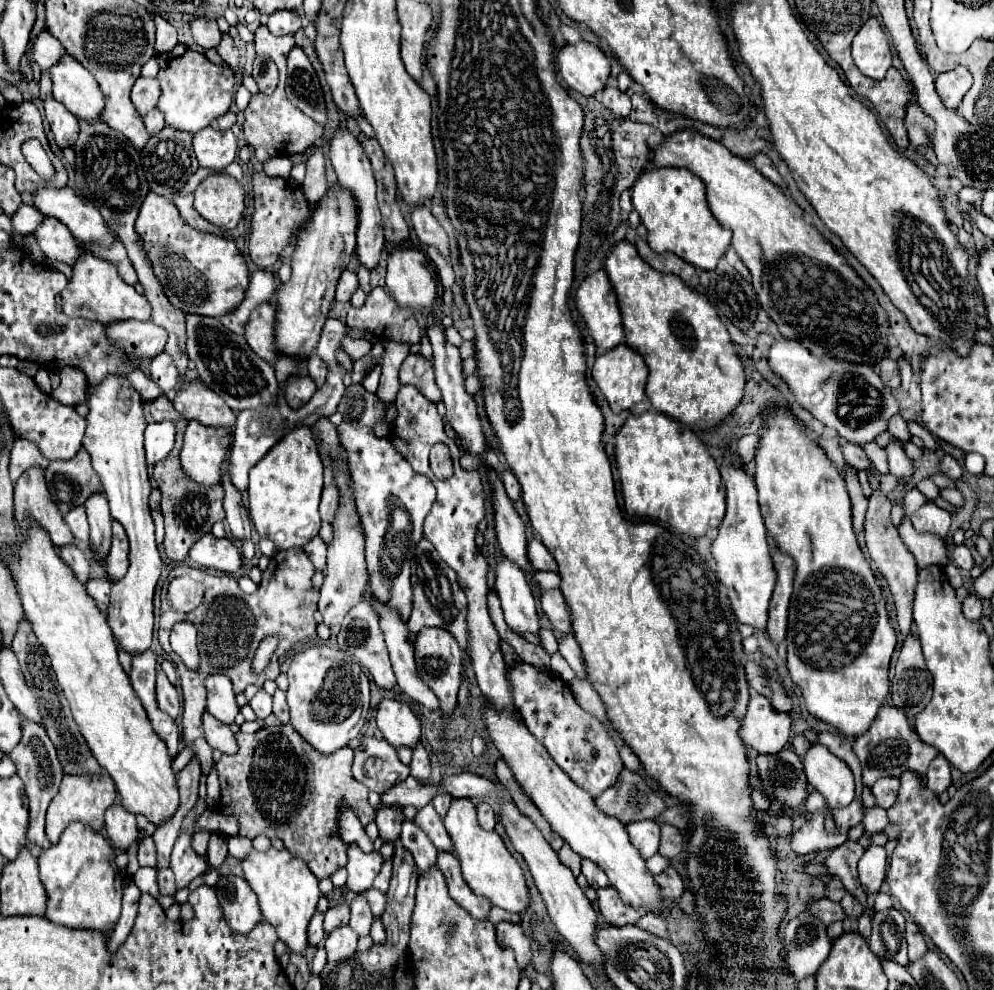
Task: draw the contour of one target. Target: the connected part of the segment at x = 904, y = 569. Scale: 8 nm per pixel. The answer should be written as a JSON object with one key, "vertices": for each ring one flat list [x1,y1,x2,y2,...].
{"vertices":[[875,490,871,494,867,516,865,516,865,540,867,540,867,550,869,550,871,560,877,564,879,572,883,574,883,578,887,580,891,588,895,608,897,608,897,624,901,630,901,638,905,640,909,632,913,630,913,600,915,600,915,588,917,588,917,564,911,552,901,542,897,528,891,522,891,506,893,504,887,500,883,492]]}

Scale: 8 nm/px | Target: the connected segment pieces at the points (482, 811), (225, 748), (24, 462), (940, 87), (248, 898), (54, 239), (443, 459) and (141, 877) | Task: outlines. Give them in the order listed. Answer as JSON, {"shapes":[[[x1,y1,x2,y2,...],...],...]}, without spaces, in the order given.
{"shapes":[[[479,804,479,808,477,808,477,818,479,818,479,824,481,824,485,830,493,830,495,820,497,820,497,814,495,814,495,810,493,810,489,804]],[[203,712,201,720,203,720,203,730,205,730,205,740,207,740,207,744,211,744,211,748,225,752,225,754,237,752,235,736,227,724,221,724,215,716,211,716,207,712]],[[15,438,13,450,11,450,11,462,9,462,9,476,15,482,27,468,31,468,37,460,35,458,43,458,43,454,39,452,39,448,23,438]],[[955,68,951,72,941,72,935,78,937,94,947,108,957,108,961,104,963,96,967,94,967,90,971,88,971,84,973,84,973,78,965,68]],[[227,874,219,876,217,884,213,886,217,892,217,900,221,904,225,922,229,924,231,932,247,934,253,924,261,920,261,910,257,906,257,896,245,882,245,878]],[[43,216,43,220,37,224,31,236,37,240,41,252,47,258,61,260,73,266,75,260,81,256,81,250,77,248,77,240,69,232,69,228,65,228,65,224,53,220,51,216]],[[447,446,431,448,431,470,441,480,447,480,453,474,453,462,451,462,451,454]],[[141,868,141,870,133,876,133,880,135,880,137,888,139,888,141,892,151,894,153,898,157,898,157,896,159,896,159,888,157,888,155,874,157,874,157,870,155,870,155,868]]]}

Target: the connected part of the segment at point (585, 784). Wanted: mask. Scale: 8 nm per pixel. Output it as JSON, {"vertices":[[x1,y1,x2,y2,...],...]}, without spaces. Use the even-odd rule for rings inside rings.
{"vertices":[[519,664,509,668,509,678,513,680,513,698,519,706,521,718,529,732,547,748,553,762,579,786,599,796,605,788,617,782,623,762,613,738,605,732,605,726,597,722,591,714,581,710,575,702,569,684,563,682,555,672,539,672,529,664]]}

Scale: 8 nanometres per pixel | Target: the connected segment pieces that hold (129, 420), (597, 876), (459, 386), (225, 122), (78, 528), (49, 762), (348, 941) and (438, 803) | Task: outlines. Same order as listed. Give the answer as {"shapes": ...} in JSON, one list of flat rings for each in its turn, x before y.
{"shapes":[[[109,374,99,384,87,388,87,406,89,412,85,416,87,432,83,438,83,448,89,452,93,468,103,484,111,506,111,516,123,524,131,544,129,572,125,578,113,582,107,620,121,650,131,656,139,656,151,648,153,592,163,564,153,536,155,526,149,514,151,484,143,450,143,432,147,428,145,408,139,392,129,384,127,378,117,374]],[[583,860,583,874,587,878,587,882,591,884,591,888,605,888,609,886,605,872,601,872,601,868,597,868,597,864,593,864,591,860]],[[429,316,427,320,429,320,427,336,429,336,431,346,433,346,435,378,437,378,437,386,439,386,439,390,441,390,445,408,447,408,445,420,447,420,447,422,453,426,453,430,457,432,459,444,463,446,465,452,469,452,469,454,483,454,483,450,485,450,485,436,483,436,481,422,479,422,479,416,477,416,477,404,475,404,475,398,473,398,473,394,469,394,469,392,465,390,463,358,459,356,459,348,453,346,451,342,447,342,447,338,445,338,445,334,443,334,443,328,445,328,443,324,435,322,431,316]],[[227,112,227,114,219,116,219,118,215,118,215,120,211,122,211,128,225,132,225,130,231,130,231,126,233,126,235,122,237,122,237,116,235,116,233,112]],[[77,506,73,510,67,512,65,516,67,526,73,532,73,538,79,542,89,542,89,524,87,524,87,516,85,516,85,508]],[[23,718,23,724,21,724,21,740,19,744,13,748,13,752,9,754,11,760,15,762,17,766,17,774,19,778,23,780,25,784,25,796,29,800,29,824,27,824,27,840,31,846,37,846,41,850,47,850,51,848,51,842,49,838,45,836,45,812,47,812,47,806,49,802,53,800,53,796,57,794,59,790,59,784,61,784,61,778,63,778,63,768,57,760,57,752,55,752,55,746,53,742,49,740,47,732,43,726,39,724,33,724,31,720,25,720]],[[341,926,333,930,325,940,329,970,335,972,343,964,347,964,349,958,355,954,355,948,357,948,357,934,349,926]],[[439,794,437,798,433,798,433,806,435,806,435,810,437,810,437,814,441,816,441,818,445,818,445,812,449,810,449,802,451,802,451,796,449,794]]]}

